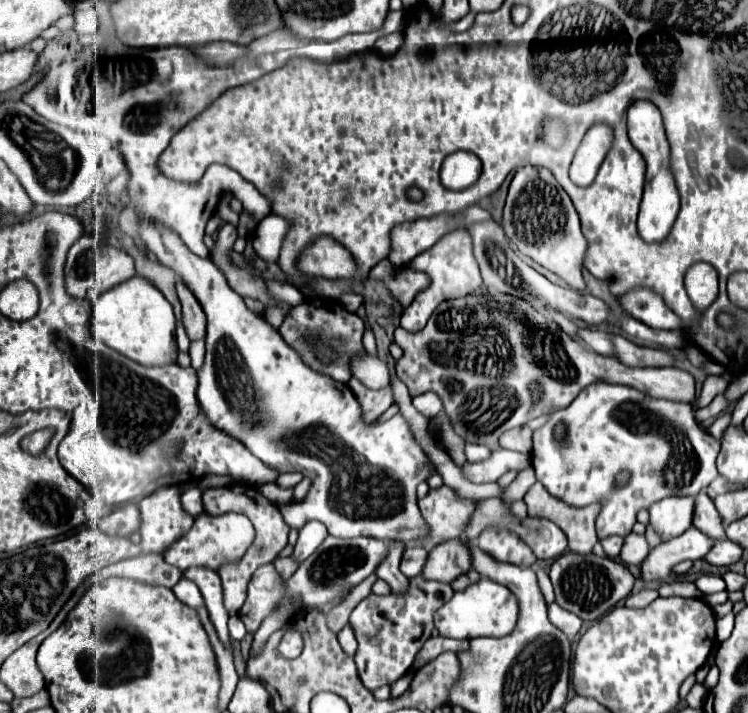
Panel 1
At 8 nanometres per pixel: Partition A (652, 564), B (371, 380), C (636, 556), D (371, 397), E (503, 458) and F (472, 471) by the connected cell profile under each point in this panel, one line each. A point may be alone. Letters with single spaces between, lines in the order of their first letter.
A
B
C
D
E F

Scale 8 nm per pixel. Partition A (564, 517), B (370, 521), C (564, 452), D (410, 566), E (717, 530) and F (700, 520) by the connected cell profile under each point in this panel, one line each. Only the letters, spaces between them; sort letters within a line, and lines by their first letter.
A
B
C
D
E F

